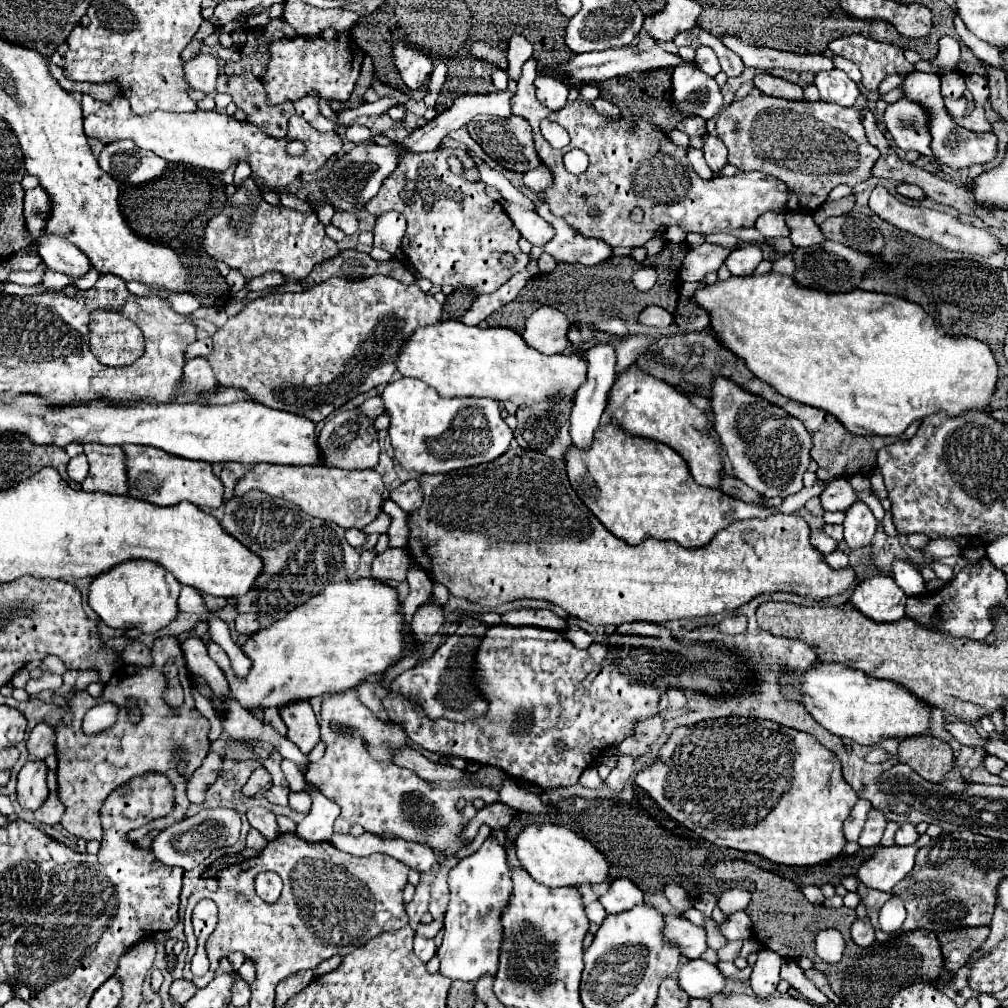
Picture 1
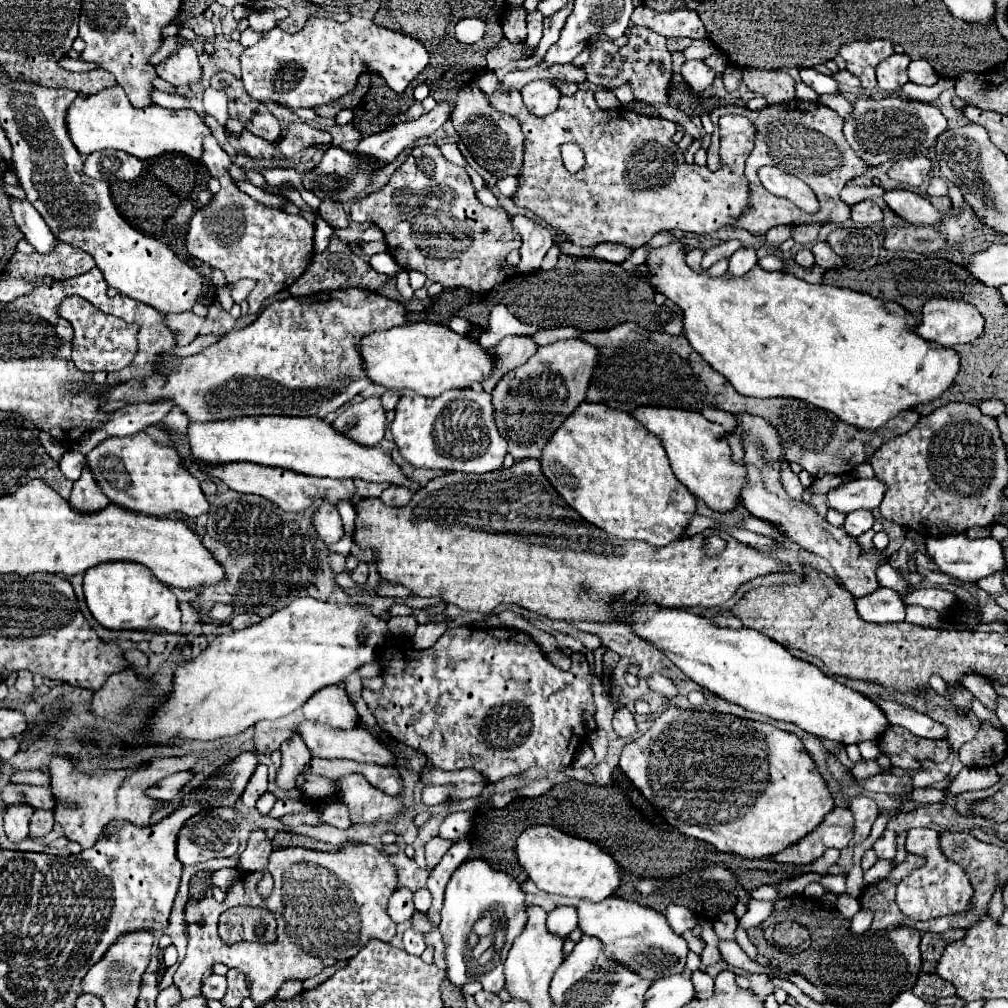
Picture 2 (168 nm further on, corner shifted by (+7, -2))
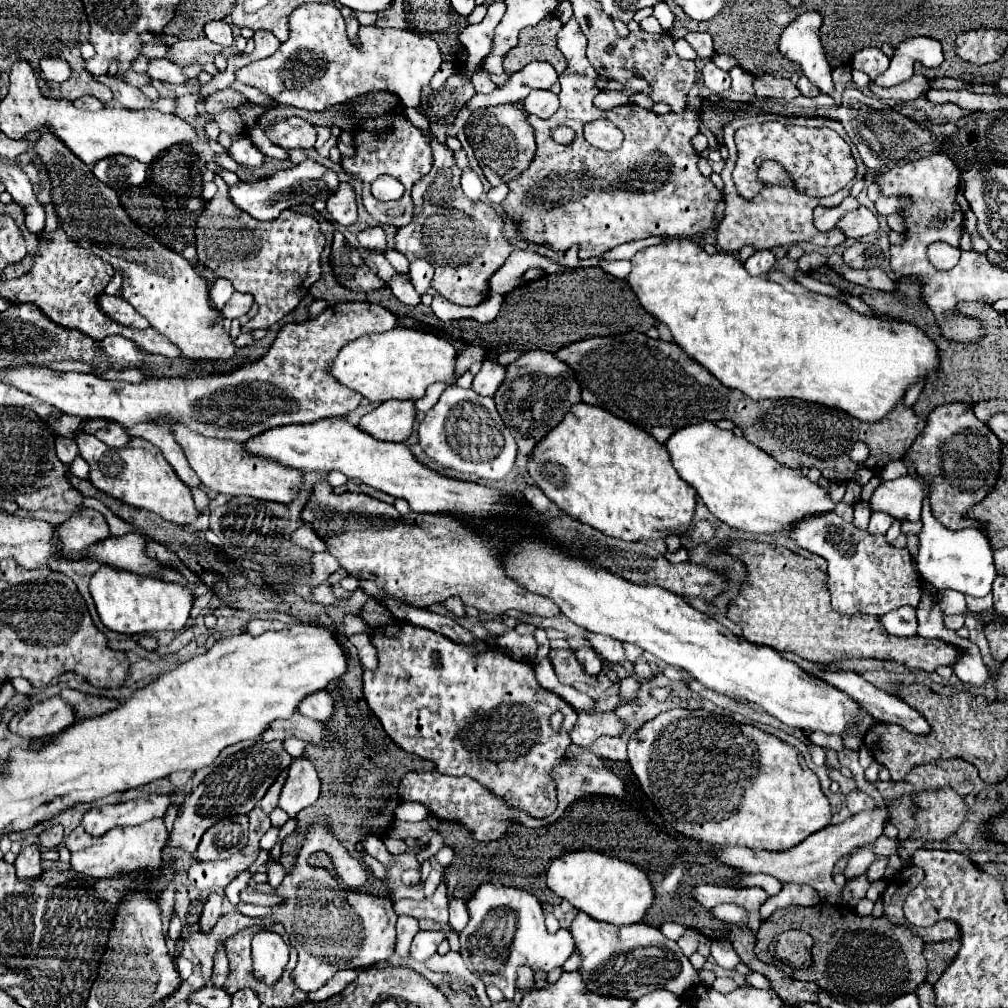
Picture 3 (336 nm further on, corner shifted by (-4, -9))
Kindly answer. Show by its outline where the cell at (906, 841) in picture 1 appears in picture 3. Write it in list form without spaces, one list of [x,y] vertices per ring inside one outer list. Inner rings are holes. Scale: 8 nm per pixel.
[[[878,857],[868,869],[866,869],[866,877],[870,883],[878,881],[884,877],[884,869],[886,869],[886,863],[888,863],[888,857]]]

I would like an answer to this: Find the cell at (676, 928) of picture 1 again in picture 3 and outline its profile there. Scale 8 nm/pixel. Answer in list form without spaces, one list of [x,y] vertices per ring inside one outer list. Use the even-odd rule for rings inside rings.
[[[578,913],[568,929],[574,937],[576,951],[582,957],[578,973],[582,975],[588,991],[636,1001],[638,997],[656,989],[668,989],[674,995],[682,995],[692,985],[700,983],[696,969],[690,965],[688,957],[684,957],[676,941],[666,939],[656,927],[646,923],[616,927],[610,923],[600,923],[586,913]]]

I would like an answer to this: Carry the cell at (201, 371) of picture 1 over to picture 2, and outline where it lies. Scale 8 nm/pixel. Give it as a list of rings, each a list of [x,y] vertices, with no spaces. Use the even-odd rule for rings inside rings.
[[[171,400],[127,404],[121,410],[115,410],[111,420],[103,428],[95,428],[95,432],[85,434],[85,438],[77,442],[77,450],[87,454],[105,436],[129,436],[129,434],[135,434],[135,432],[143,430],[147,424],[161,422],[171,412],[171,408],[173,408]]]

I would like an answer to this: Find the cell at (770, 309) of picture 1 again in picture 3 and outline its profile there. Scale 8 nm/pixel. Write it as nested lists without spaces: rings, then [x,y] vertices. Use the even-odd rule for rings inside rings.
[[[684,237],[684,239],[670,239],[662,245],[656,247],[648,247],[638,251],[632,259],[632,271],[628,275],[628,284],[635,292],[638,301],[642,303],[642,307],[646,311],[650,311],[650,315],[654,315],[660,323],[664,323],[670,333],[672,333],[672,341],[678,343],[678,347],[682,347],[682,351],[686,351],[686,355],[690,355],[690,359],[698,361],[698,365],[706,367],[718,381],[722,381],[726,387],[730,389],[738,389],[744,395],[748,395],[750,399],[788,399],[788,397],[796,397],[796,399],[804,399],[804,401],[814,401],[826,407],[834,407],[834,409],[842,409],[854,417],[858,417],[864,423],[872,423],[872,421],[880,421],[894,405],[898,405],[902,401],[904,391],[916,381],[916,379],[926,379],[928,373],[932,373],[934,369],[938,369],[938,349],[934,345],[934,341],[930,341],[926,337],[926,333],[922,329],[918,329],[916,325],[910,323],[902,323],[902,321],[880,321],[874,317],[864,317],[856,311],[852,311],[848,305],[820,295],[820,293],[812,293],[808,289],[804,289],[800,283],[796,283],[794,279],[786,277],[780,271],[770,271],[764,275],[748,275],[748,271],[744,269],[744,263],[730,251],[718,251],[714,255],[708,255],[700,243]]]

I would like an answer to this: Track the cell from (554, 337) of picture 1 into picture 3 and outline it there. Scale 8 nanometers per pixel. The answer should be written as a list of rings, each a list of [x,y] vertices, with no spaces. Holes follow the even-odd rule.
[[[486,359],[486,361],[482,363],[480,373],[478,373],[478,375],[474,377],[474,381],[472,381],[472,389],[474,389],[478,395],[482,395],[482,397],[486,397],[486,395],[492,397],[492,395],[496,393],[498,385],[502,383],[504,375],[506,375],[506,365],[500,365],[500,363],[494,363],[494,361]]]

